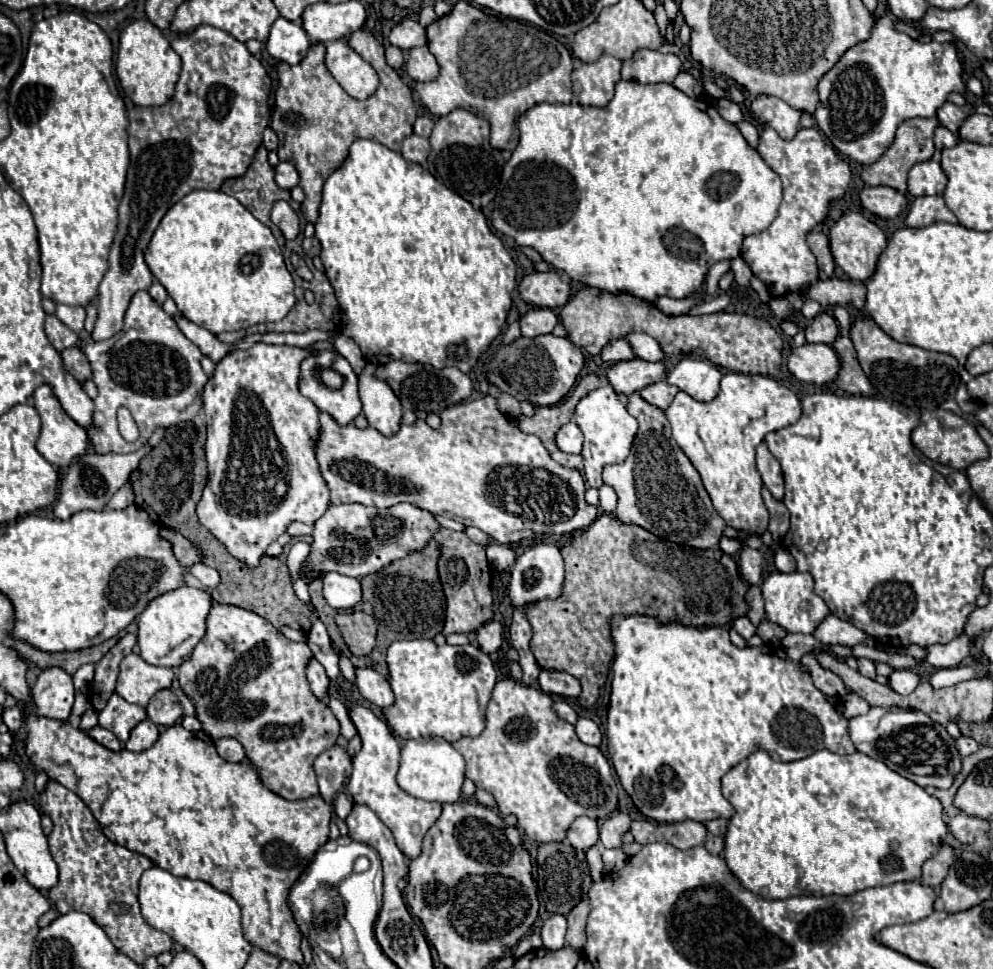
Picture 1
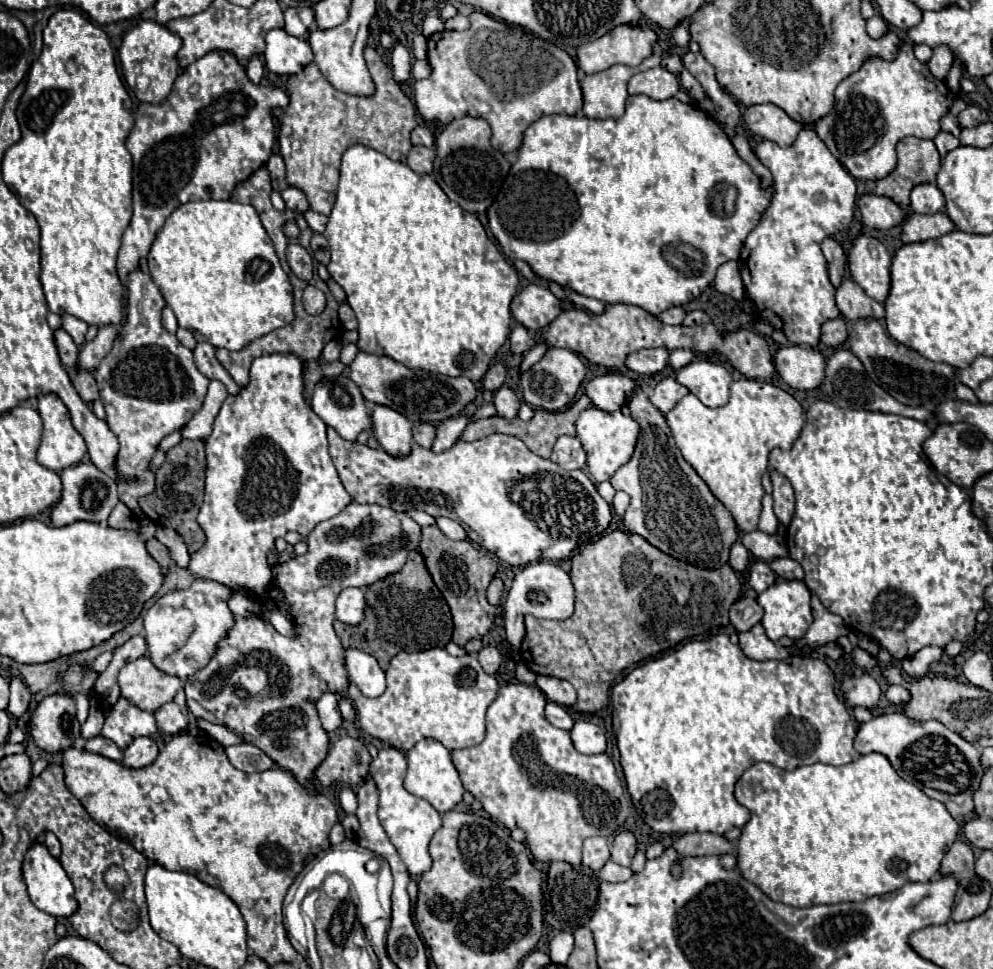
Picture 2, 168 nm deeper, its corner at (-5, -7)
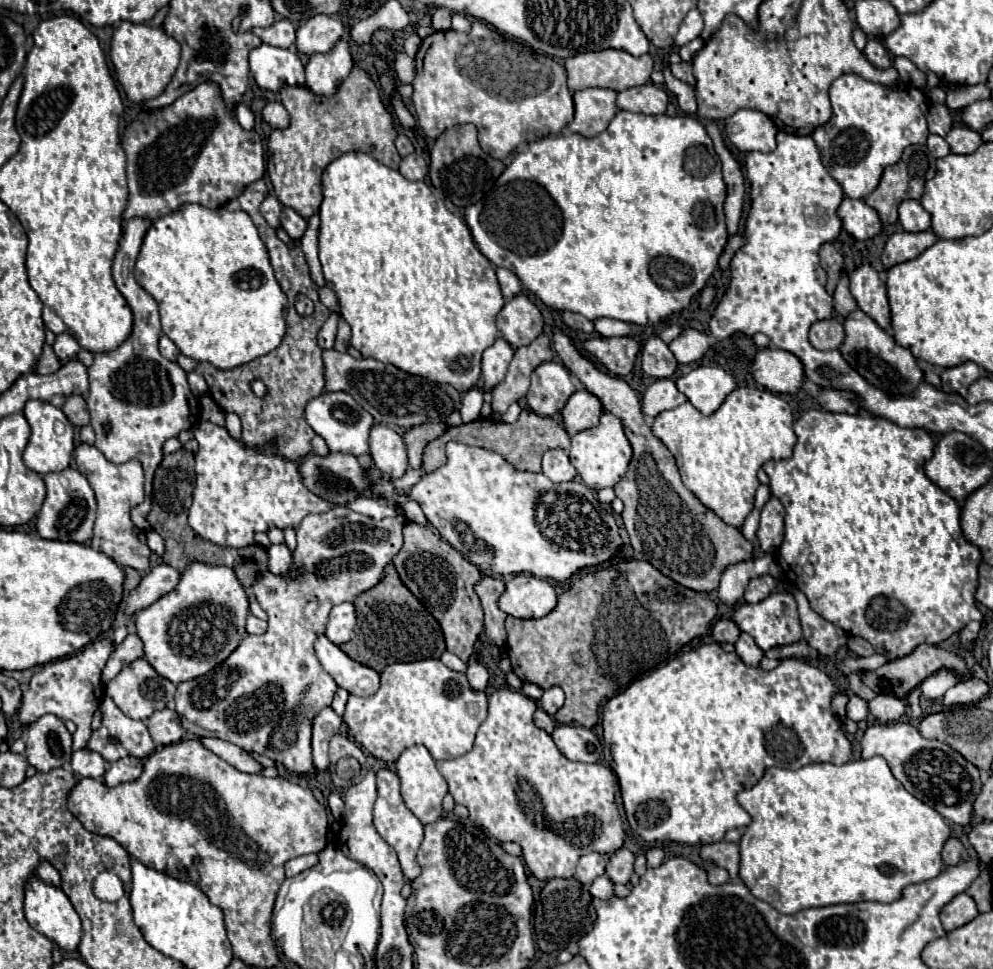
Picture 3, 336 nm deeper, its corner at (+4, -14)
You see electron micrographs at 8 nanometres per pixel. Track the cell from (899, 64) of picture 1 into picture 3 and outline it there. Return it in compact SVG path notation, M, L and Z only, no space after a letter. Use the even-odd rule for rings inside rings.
M842 75L830 87L830 101L834 115L812 133L812 139L818 145L824 167L838 181L846 197L864 199L878 187L882 171L898 163L904 147L926 143L928 99L918 89L892 91L860 75Z

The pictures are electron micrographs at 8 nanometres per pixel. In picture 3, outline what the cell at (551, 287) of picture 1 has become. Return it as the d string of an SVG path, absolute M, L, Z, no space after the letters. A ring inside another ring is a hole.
M516 295L502 307L496 317L496 325L502 337L518 349L530 345L542 333L544 321L538 307L526 295Z

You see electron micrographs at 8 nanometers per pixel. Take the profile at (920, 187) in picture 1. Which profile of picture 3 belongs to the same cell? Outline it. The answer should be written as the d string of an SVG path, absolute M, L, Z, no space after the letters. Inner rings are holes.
M914 199L902 201L898 205L898 213L900 213L900 225L904 231L920 233L930 229L930 213L924 211L920 201L914 201Z

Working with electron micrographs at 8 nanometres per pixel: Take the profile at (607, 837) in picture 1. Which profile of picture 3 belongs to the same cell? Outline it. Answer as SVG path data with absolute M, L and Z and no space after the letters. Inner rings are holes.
M626 847L618 849L618 851L612 853L610 859L608 859L608 865L606 865L606 877L608 877L612 883L628 885L632 873L634 873L634 859L636 859L634 853L628 851Z

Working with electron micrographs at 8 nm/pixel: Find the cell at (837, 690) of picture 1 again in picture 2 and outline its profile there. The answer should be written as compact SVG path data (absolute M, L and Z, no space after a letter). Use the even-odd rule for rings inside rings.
M861 674L859 678L855 676L845 676L839 684L839 690L845 698L847 706L863 706L863 708L875 708L881 696L881 688L875 682L871 674Z

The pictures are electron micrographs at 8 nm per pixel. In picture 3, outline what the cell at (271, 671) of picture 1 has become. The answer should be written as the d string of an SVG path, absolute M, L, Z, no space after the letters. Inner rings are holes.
M332 507L326 513L306 515L296 527L298 547L294 551L294 565L304 567L306 573L298 581L286 581L278 575L270 575L270 571L264 571L258 573L252 583L252 593L268 616L268 631L264 635L248 635L226 659L226 663L214 667L214 671L202 677L178 685L174 695L176 713L182 721L192 725L190 733L194 733L196 737L216 737L236 743L246 751L254 751L282 763L294 773L312 771L312 721L322 711L322 707L328 707L332 703L332 689L336 691L332 677L328 673L320 673L322 665L314 655L314 639L318 637L318 633L324 633L328 613L334 605L342 601L354 601L362 591L368 591L370 587L374 587L374 583L378 583L378 579L382 579L384 567L402 549L404 523L406 517L402 513L374 521L370 517L354 513L348 507Z

